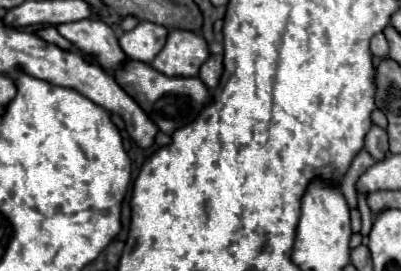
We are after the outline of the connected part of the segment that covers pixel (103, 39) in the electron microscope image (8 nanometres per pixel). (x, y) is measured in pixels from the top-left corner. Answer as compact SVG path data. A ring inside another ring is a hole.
M101 18L61 24L57 30L63 34L63 38L75 42L75 50L81 54L95 54L95 58L99 58L99 66L107 72L111 72L111 66L119 66L119 62L127 58L117 42L115 32Z

